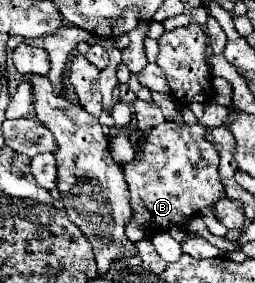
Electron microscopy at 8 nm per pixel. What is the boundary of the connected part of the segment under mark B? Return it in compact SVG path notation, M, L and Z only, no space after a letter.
M162 122L144 136L142 158L124 164L124 176L130 188L132 218L126 224L126 236L138 242L150 234L166 232L174 226L200 214L202 208L212 208L226 196L224 184L218 176L216 146L206 140L206 126Z

